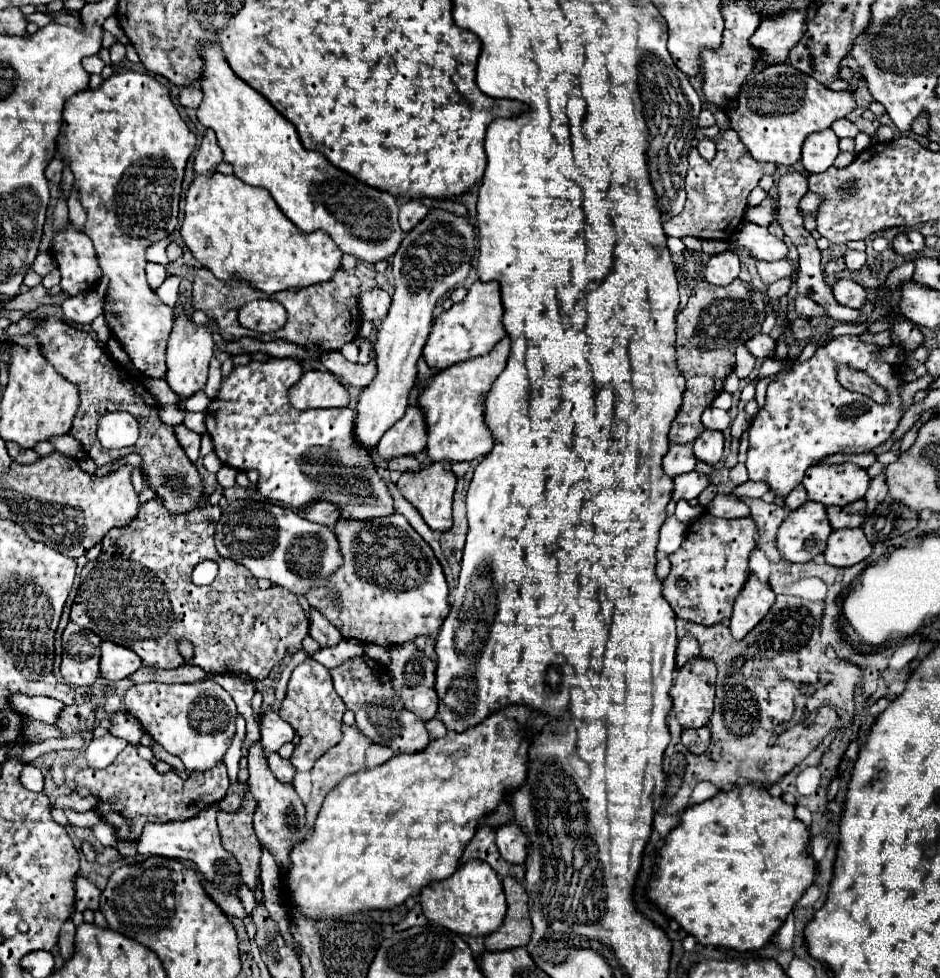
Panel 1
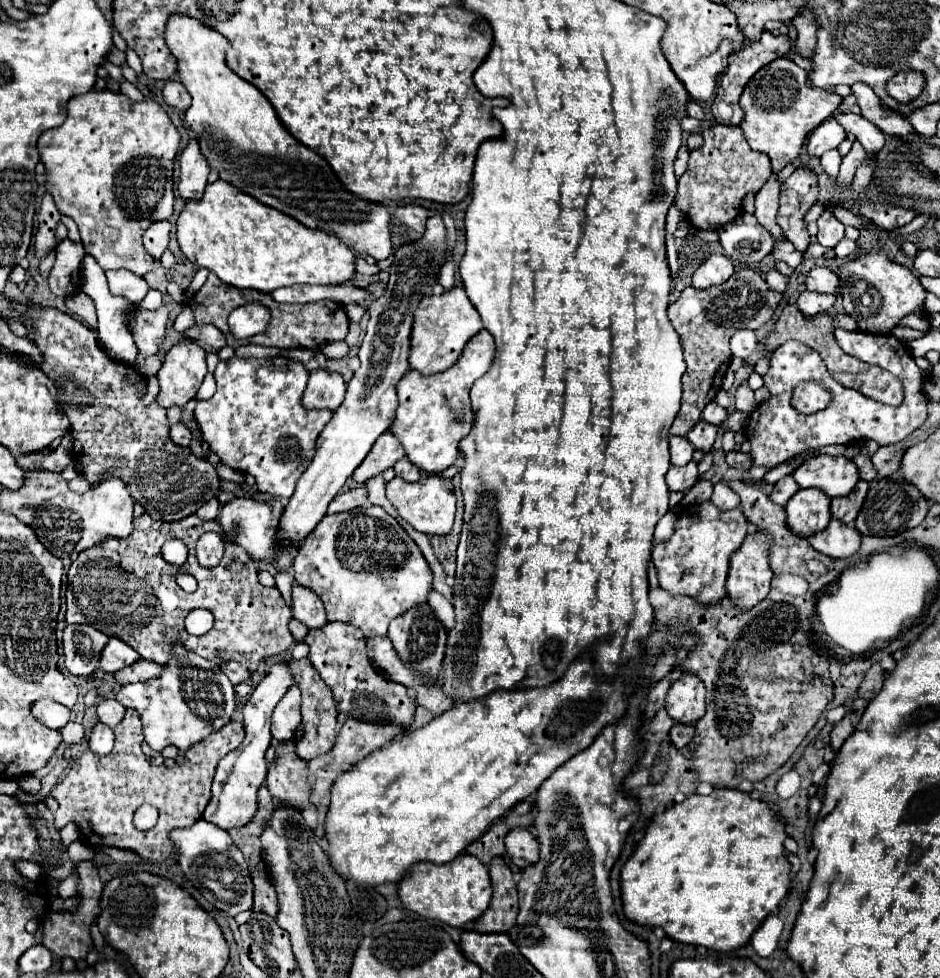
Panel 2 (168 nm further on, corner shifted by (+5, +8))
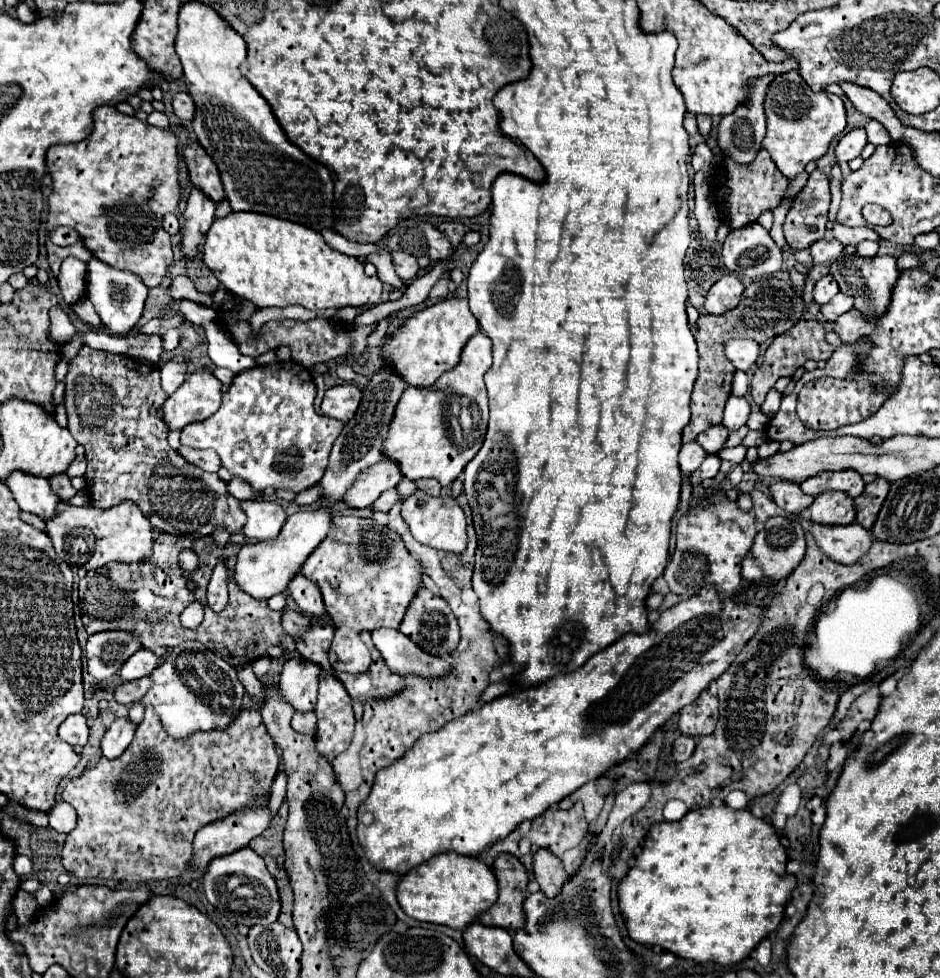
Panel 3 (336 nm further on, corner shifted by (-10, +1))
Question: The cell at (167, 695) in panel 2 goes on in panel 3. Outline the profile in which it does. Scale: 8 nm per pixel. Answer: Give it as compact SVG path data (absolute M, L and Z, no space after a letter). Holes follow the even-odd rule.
M186 641L152 671L152 687L140 703L156 711L168 735L174 739L186 739L198 731L228 727L228 723L232 723L242 711L242 697L244 685L238 681L236 669L208 651L202 643Z

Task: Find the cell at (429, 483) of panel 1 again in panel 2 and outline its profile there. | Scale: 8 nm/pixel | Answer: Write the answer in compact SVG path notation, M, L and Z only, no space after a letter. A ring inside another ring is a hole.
M433 476L423 478L419 482L405 482L403 478L393 478L387 484L387 498L397 510L397 514L411 524L417 532L431 534L431 536L445 536L449 534L455 518L455 494L453 494L451 480Z

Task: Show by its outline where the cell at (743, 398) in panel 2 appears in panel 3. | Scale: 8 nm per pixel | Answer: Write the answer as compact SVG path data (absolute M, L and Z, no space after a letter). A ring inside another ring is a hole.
M798 321L790 331L786 331L784 335L778 335L776 339L772 339L772 343L768 345L768 349L764 353L762 365L756 369L756 373L752 377L750 395L752 395L754 403L762 405L766 393L774 387L774 383L784 375L794 375L808 359L814 359L814 361L830 359L836 347L830 345L824 335L826 335L826 329L824 329L822 323L818 323L818 321Z

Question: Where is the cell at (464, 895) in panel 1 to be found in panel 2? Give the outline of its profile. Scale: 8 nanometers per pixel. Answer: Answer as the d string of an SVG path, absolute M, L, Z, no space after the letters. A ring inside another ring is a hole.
M461 854L447 864L417 862L401 878L397 886L397 896L407 910L423 918L433 918L449 926L467 928L477 916L481 916L481 912L485 912L485 906L489 906L491 896L489 872L471 854Z

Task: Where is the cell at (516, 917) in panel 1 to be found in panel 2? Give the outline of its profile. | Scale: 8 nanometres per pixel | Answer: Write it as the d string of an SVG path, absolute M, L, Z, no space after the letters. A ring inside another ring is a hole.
M493 858L489 864L489 876L493 886L493 896L489 908L473 920L473 928L481 934L489 932L509 932L517 918L517 888L513 874L503 858Z

